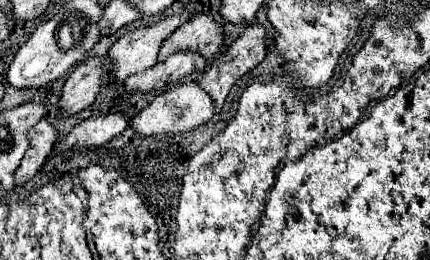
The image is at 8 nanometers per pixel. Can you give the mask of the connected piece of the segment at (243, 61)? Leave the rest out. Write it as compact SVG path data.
M253 23L253 25L249 25L249 27L243 31L241 37L237 37L237 39L231 43L231 47L229 47L225 53L221 53L221 55L213 61L213 65L197 79L197 83L213 97L217 111L221 111L221 107L223 107L223 103L225 103L225 97L229 95L229 89L233 87L233 83L235 83L237 79L241 79L245 73L249 73L257 63L261 63L261 61L265 59L267 47L269 47L267 29L265 29L263 25L259 25L259 23Z

